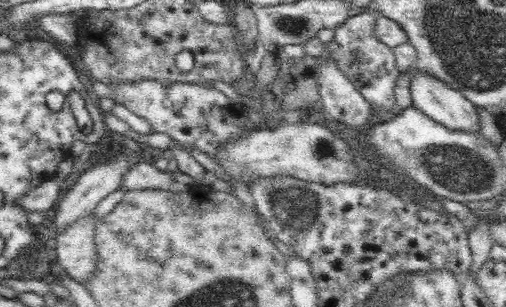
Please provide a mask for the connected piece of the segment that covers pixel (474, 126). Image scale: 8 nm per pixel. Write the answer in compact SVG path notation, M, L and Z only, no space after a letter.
M420 67L408 68L404 79L408 83L412 107L450 129L479 131L479 115L475 110L475 105L462 92L454 90L448 81Z

